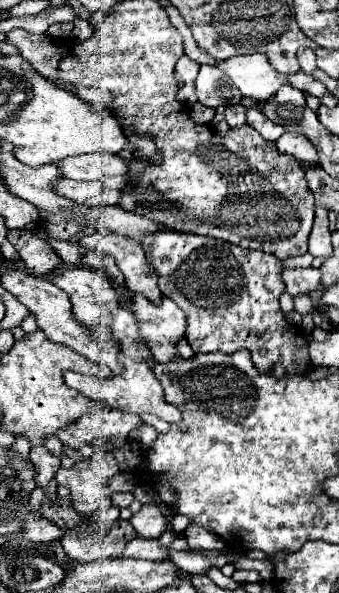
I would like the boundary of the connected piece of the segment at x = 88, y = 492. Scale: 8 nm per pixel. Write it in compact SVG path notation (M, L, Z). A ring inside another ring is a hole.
M97 453L89 461L75 463L73 469L59 469L57 483L67 485L73 497L73 509L83 517L91 517L97 509L109 507L109 487L101 485L117 473L113 453Z

